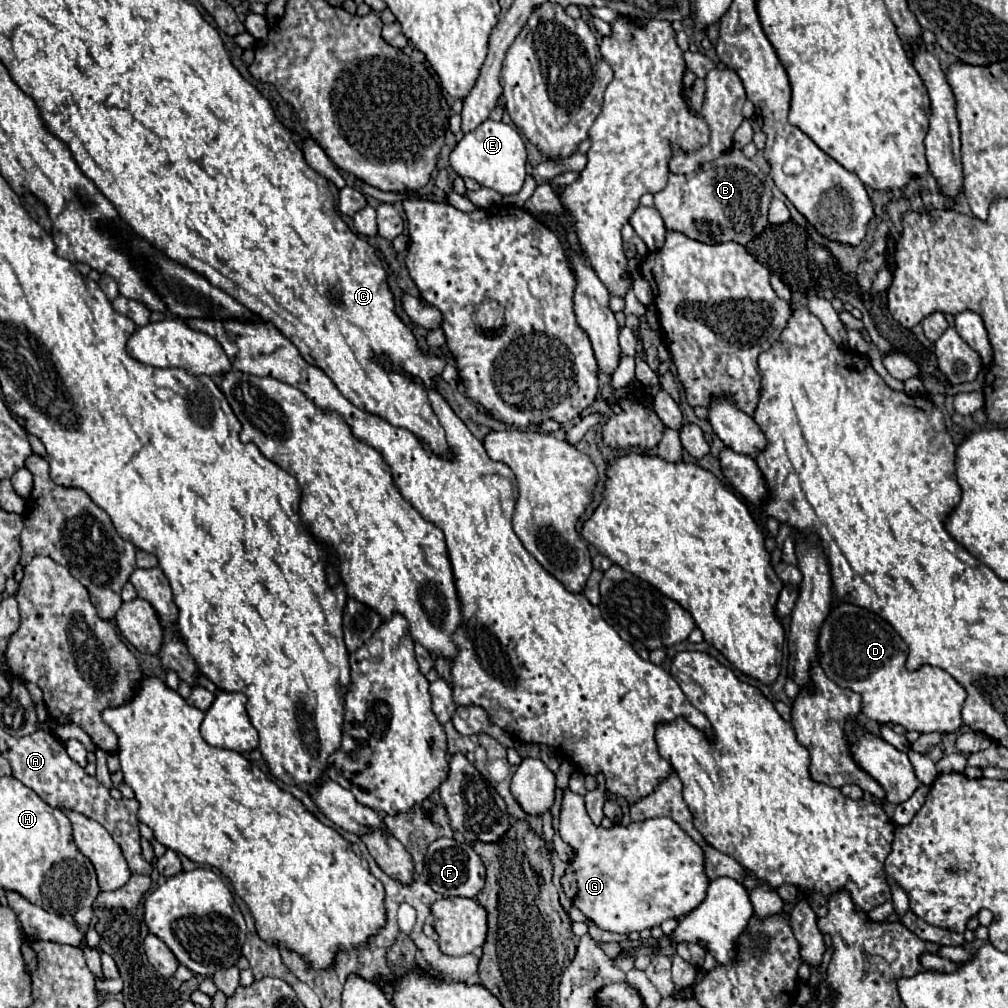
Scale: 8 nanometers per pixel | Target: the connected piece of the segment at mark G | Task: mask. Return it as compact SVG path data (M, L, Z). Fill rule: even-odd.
M564 790L564 804L560 814L560 836L572 846L574 856L562 874L562 888L566 898L598 928L618 934L642 932L644 928L660 926L664 920L682 918L704 902L710 878L706 876L706 862L702 846L690 838L672 818L648 818L630 822L628 826L614 824L610 828L596 826L584 808L584 796Z

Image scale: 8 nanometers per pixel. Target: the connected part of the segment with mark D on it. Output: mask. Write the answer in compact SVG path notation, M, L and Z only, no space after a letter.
M842 602L840 606L836 606L828 618L824 620L822 628L820 628L820 636L818 636L818 650L820 650L820 664L824 674L834 680L838 686L842 688L850 688L858 694L862 694L862 712L878 722L878 724L900 724L906 730L916 730L920 734L928 734L928 732L940 732L940 734L956 734L962 728L962 706L966 700L966 690L964 686L960 686L960 682L956 682L948 672L928 666L928 668L920 668L916 672L908 672L906 668L906 656L908 656L908 646L904 644L904 640L896 634L896 630L878 614L864 610L860 606L854 604L846 604Z

